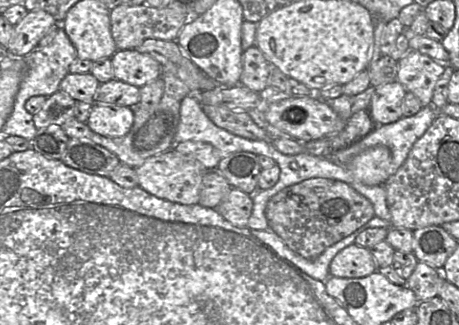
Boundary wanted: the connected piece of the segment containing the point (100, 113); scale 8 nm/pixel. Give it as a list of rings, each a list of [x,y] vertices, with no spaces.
[[[94,103],[86,124],[101,136],[117,138],[129,132],[133,121],[134,112],[129,107]]]

